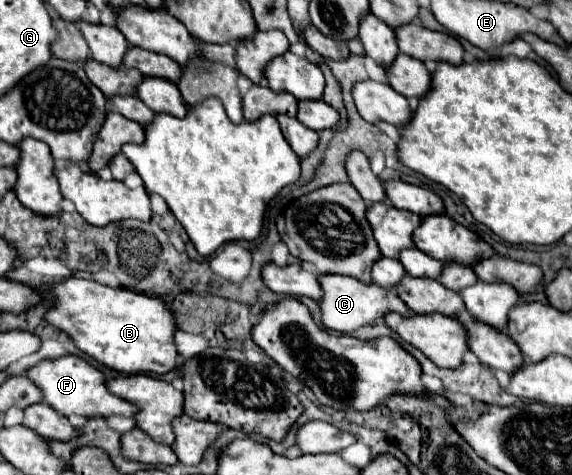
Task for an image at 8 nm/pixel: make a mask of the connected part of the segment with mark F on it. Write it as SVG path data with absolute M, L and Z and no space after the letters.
M63 355L57 359L41 359L37 365L29 367L25 375L41 389L43 401L53 407L57 413L63 413L65 417L79 415L79 417L107 417L107 415L123 415L133 417L137 413L137 407L123 401L121 397L109 393L105 389L105 377L101 371L97 371L93 365L89 365L85 359L77 355Z

